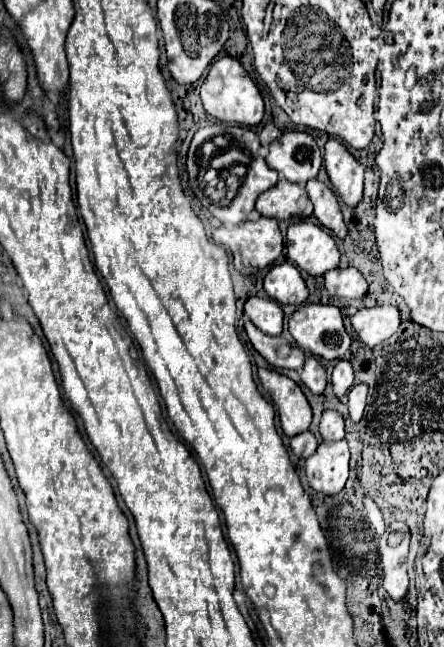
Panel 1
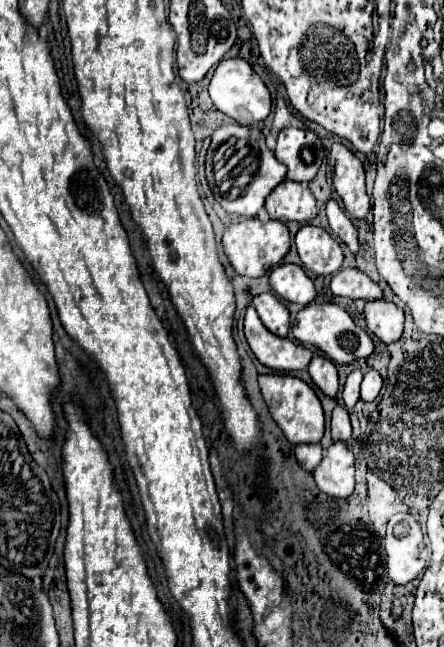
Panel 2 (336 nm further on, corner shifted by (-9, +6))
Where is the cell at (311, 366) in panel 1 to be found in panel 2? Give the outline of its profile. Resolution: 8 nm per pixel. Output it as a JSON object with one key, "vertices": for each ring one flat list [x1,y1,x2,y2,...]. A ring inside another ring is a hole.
{"vertices":[[315,355,309,363,309,375,313,379,313,383,327,395,327,397,335,397,337,389,339,389,339,377,337,377,337,369,333,365,331,359,323,357,323,355]]}

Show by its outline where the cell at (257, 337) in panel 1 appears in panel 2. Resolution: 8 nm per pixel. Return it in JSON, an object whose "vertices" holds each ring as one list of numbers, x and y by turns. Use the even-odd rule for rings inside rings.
{"vertices":[[249,305,245,313,245,339,253,355,265,367,275,371,301,371,309,365,313,357,307,347,267,331,253,305]]}

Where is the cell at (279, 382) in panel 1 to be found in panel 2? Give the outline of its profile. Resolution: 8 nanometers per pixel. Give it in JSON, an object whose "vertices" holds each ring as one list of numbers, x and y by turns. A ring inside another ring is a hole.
{"vertices":[[261,375,259,377,261,395,269,407,271,417,281,427,283,435,289,439,291,445,299,443,319,443,325,433,325,419,323,419,323,407,317,399,315,391,301,379,291,375]]}

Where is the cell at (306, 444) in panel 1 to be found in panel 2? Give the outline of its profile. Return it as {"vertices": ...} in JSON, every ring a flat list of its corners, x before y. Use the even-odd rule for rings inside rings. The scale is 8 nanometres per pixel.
{"vertices":[[307,443,307,445,297,445,295,447,295,457,297,457,297,463,305,469,305,471,313,471,319,463,321,463,321,457,323,457,323,449,319,443]]}

